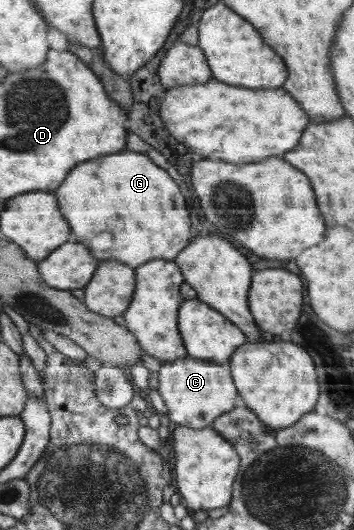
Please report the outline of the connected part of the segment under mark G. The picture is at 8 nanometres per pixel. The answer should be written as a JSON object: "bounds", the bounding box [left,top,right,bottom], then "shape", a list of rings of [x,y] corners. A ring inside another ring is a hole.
{"bounds":[54,150,191,268],"shape":[[[121,150],[117,155],[85,160],[69,172],[54,194],[61,205],[60,211],[65,213],[64,219],[69,219],[69,227],[73,227],[71,241],[85,243],[97,259],[117,259],[137,268],[157,258],[174,260],[191,243],[191,223],[177,183],[140,152]]]}

